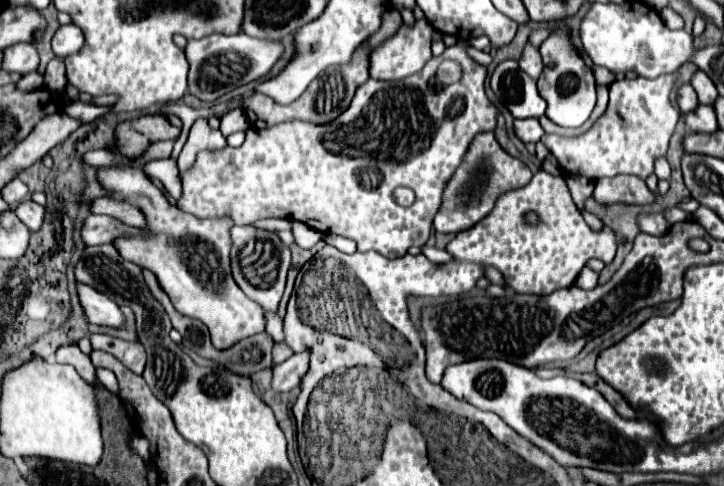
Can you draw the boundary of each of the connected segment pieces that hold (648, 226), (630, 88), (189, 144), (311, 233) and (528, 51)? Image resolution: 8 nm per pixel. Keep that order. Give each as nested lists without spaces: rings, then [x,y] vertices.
[[[640,213],[636,217],[636,223],[640,231],[650,233],[650,235],[664,235],[668,231],[668,223],[660,213]]]
[[[676,73],[660,75],[656,79],[620,79],[610,85],[610,103],[602,117],[578,137],[544,135],[542,143],[558,159],[564,175],[584,173],[586,177],[600,179],[612,175],[638,175],[646,179],[654,171],[654,159],[664,157],[668,151],[670,135],[678,123],[678,111],[670,103]]]
[[[196,119],[190,129],[188,141],[184,143],[182,153],[178,157],[180,173],[192,165],[200,149],[222,149],[222,147],[226,147],[226,137],[218,129],[210,129],[206,119]]]
[[[290,221],[292,223],[292,235],[294,235],[294,241],[296,245],[300,245],[302,249],[310,249],[312,245],[316,245],[324,235],[320,235],[318,231],[314,229],[308,229],[304,223],[298,223],[298,221]]]
[[[528,41],[524,45],[522,57],[520,57],[520,69],[526,71],[532,79],[538,79],[542,73],[542,59],[540,59],[540,51]]]

